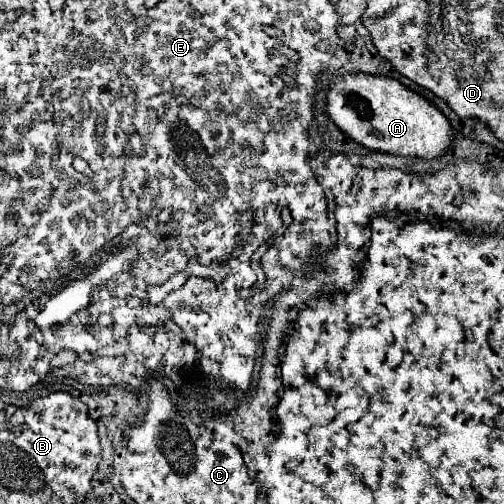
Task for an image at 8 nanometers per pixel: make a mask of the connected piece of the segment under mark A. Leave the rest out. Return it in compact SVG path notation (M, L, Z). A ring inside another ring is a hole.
M369 74L337 76L327 94L327 112L331 120L361 146L417 158L441 158L453 144L453 128L443 112L417 92L405 88L399 80Z

